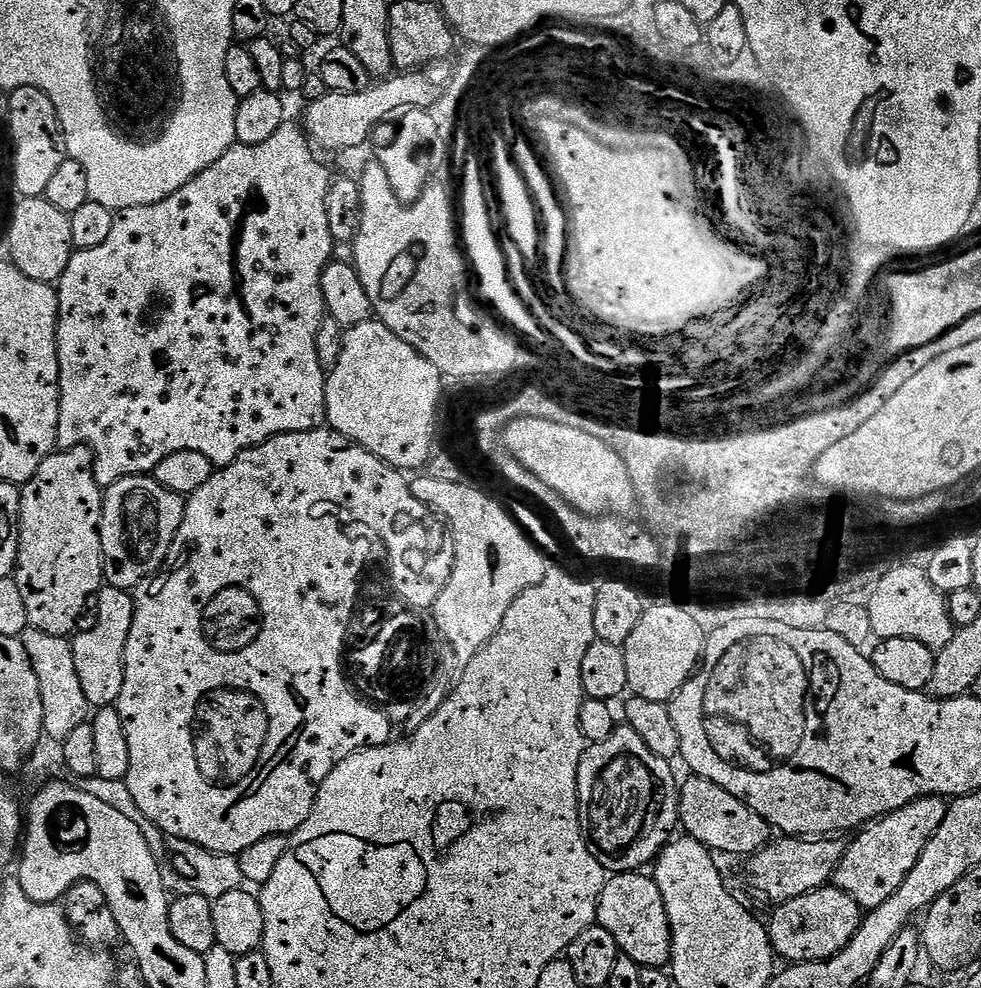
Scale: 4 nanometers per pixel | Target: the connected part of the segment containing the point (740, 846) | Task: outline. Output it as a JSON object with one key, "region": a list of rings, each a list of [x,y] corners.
{"region":[[[689,775],[688,781],[679,785],[680,793],[680,822],[683,829],[692,839],[702,842],[713,853],[725,852],[728,856],[745,856],[751,858],[769,843],[770,829],[767,822],[750,806],[738,802],[734,794],[726,794],[722,786],[714,786],[701,776]]]}

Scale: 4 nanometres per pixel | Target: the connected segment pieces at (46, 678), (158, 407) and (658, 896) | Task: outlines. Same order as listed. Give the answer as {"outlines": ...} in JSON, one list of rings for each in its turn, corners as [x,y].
{"outlines":[[[[29,627],[20,637],[23,642],[23,648],[30,657],[31,665],[34,666],[34,672],[38,675],[39,690],[42,693],[43,706],[43,728],[45,737],[56,741],[56,744],[62,744],[70,736],[75,727],[87,723],[90,716],[90,705],[86,702],[86,694],[79,685],[78,672],[74,666],[74,654],[71,641],[67,637],[46,634],[37,628]]],[[[286,122],[282,126],[278,126],[278,131],[267,142],[258,142],[258,146],[239,142],[233,144],[230,150],[226,150],[226,154],[222,154],[222,158],[218,158],[218,162],[214,162],[214,166],[206,166],[206,170],[202,170],[202,174],[190,178],[190,182],[186,182],[186,186],[182,186],[182,190],[174,190],[174,194],[162,198],[162,202],[154,202],[150,206],[134,206],[115,213],[114,230],[110,230],[110,235],[106,237],[106,242],[102,242],[102,246],[73,251],[70,262],[58,281],[60,325],[56,335],[56,349],[60,363],[60,413],[58,414],[60,425],[58,426],[56,443],[61,449],[79,448],[81,446],[91,448],[94,457],[92,469],[101,489],[106,490],[114,482],[118,482],[127,476],[143,476],[152,473],[158,466],[158,462],[162,462],[162,458],[167,458],[169,454],[178,454],[178,450],[198,450],[198,454],[206,454],[206,458],[210,458],[210,462],[216,468],[224,468],[230,462],[234,462],[234,458],[238,458],[238,454],[242,454],[278,434],[305,432],[306,430],[325,427],[328,419],[326,390],[324,389],[326,369],[318,362],[318,330],[326,319],[320,283],[322,282],[324,267],[330,263],[334,256],[334,253],[332,253],[334,241],[330,234],[330,222],[326,219],[326,198],[334,176],[333,173],[328,173],[327,166],[319,158],[321,159],[314,151],[303,127],[299,123]]],[[[643,871],[609,875],[598,902],[596,923],[610,930],[610,934],[614,934],[614,942],[618,942],[621,953],[634,958],[634,962],[638,962],[641,968],[667,969],[672,958],[670,922],[666,918],[662,890],[658,890],[651,875],[644,875]]]]}

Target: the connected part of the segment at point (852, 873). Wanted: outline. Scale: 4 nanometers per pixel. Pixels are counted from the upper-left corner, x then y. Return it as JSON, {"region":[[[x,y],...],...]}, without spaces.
{"region":[[[923,796],[859,829],[851,837],[852,844],[850,840],[845,847],[844,857],[832,875],[831,883],[850,894],[862,910],[882,906],[882,902],[906,882],[906,874],[914,870],[922,850],[926,850],[926,842],[930,842],[934,830],[942,826],[948,805],[949,801],[943,796]]]}

